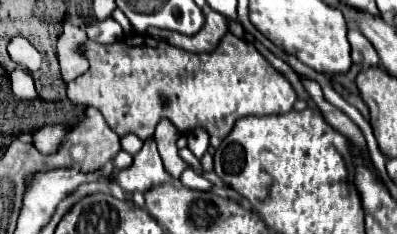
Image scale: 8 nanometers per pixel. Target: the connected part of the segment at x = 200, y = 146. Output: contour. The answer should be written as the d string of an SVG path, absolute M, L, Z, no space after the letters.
M197 128L186 135L187 147L200 159L209 147L209 135L201 128Z

